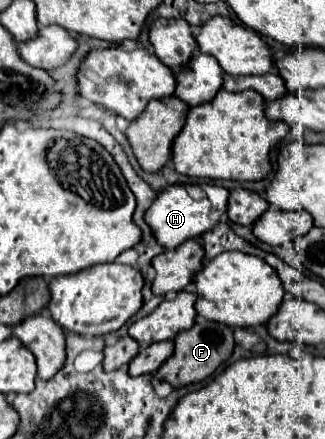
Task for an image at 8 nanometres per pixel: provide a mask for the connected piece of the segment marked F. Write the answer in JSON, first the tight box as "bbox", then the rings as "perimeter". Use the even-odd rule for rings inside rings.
{"bbox":[158,322,234,388],"perimeter":[[[204,322],[204,324],[194,324],[186,332],[178,332],[174,338],[174,354],[158,368],[158,378],[170,382],[174,388],[188,386],[192,382],[202,382],[208,376],[216,372],[216,368],[226,362],[234,350],[234,336],[232,328],[226,324],[214,324],[214,322]]]}

